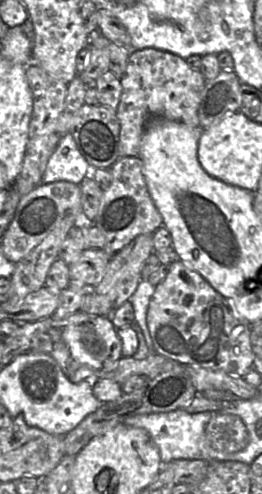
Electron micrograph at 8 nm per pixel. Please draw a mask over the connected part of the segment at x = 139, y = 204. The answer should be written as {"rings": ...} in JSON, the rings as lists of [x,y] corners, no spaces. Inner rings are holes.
{"rings":[[[140,157],[119,158],[110,167],[110,173],[111,183],[103,191],[98,215],[92,224],[100,229],[106,239],[103,250],[113,256],[137,236],[153,234],[163,226],[163,221],[149,194]]]}

